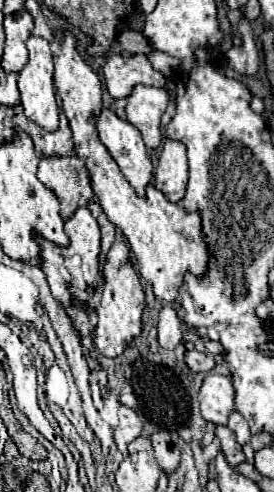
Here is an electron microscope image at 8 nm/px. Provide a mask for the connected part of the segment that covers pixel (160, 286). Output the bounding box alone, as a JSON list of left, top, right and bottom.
[55,33,209,301]

